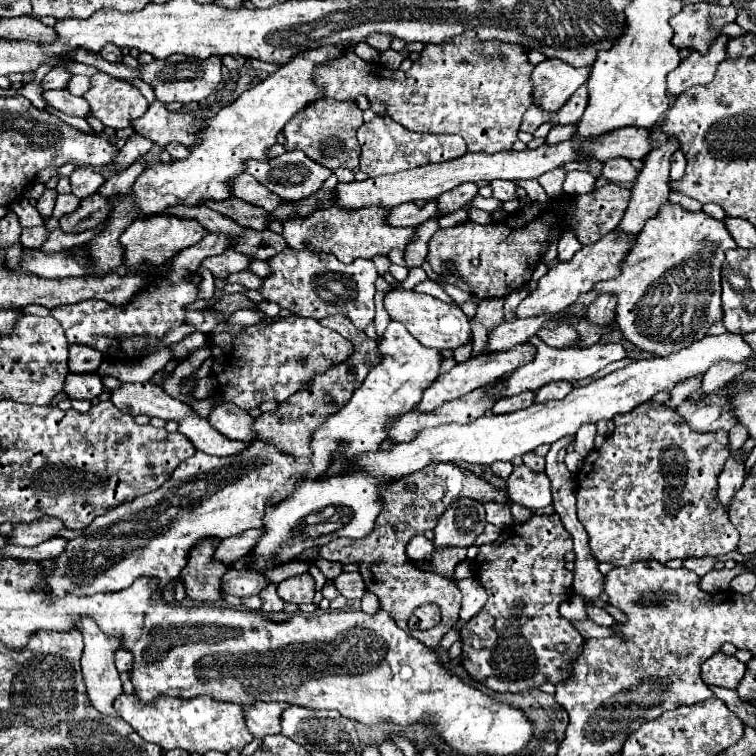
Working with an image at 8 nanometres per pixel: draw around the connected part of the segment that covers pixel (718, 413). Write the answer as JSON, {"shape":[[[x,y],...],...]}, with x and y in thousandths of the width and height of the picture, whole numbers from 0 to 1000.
{"shape":[[[940,521],[940,526],[933,526],[933,532],[927,534],[903,532],[893,545],[919,571],[967,569],[975,561],[975,556],[964,550],[964,540],[959,540],[959,529],[954,529],[954,521]]]}

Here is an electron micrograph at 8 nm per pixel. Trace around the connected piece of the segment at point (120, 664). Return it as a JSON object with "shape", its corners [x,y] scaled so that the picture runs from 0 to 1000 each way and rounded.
{"shape":[[[155,860],[152,862],[152,881],[155,886],[163,892],[163,889],[171,889],[171,884],[176,884],[176,870],[171,868],[171,862],[165,860]]]}

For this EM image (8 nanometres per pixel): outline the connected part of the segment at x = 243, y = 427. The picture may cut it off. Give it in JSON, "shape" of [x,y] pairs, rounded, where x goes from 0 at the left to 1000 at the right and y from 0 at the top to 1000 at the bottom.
{"shape":[[[292,532],[292,534],[282,537],[274,558],[287,571],[292,571],[295,577],[300,577],[306,582],[324,582],[324,585],[335,582],[335,571],[332,571],[335,553],[306,532]]]}

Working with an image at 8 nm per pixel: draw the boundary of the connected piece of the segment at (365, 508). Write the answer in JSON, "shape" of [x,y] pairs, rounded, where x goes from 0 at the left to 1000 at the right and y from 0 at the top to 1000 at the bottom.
{"shape":[[[954,442],[954,444],[933,444],[922,452],[917,452],[909,460],[901,460],[901,466],[882,471],[882,474],[861,474],[861,476],[845,476],[832,481],[824,489],[816,489],[811,495],[803,495],[795,503],[784,503],[776,511],[758,513],[755,521],[750,521],[745,529],[726,529],[716,534],[702,534],[700,540],[676,545],[676,548],[642,548],[631,553],[623,561],[583,561],[575,566],[562,566],[557,577],[538,587],[525,587],[517,595],[507,598],[485,598],[475,601],[470,614],[475,622],[438,630],[425,638],[409,635],[393,640],[390,651],[382,653],[377,661],[356,672],[351,680],[351,709],[340,717],[340,725],[335,725],[335,733],[340,735],[340,754],[353,754],[356,735],[366,735],[366,741],[385,741],[393,735],[393,730],[409,725],[433,720],[440,706],[419,709],[419,712],[403,712],[393,698],[401,693],[403,683],[425,677],[433,669],[454,672],[462,677],[459,688],[454,690],[454,698],[446,701],[443,709],[459,709],[459,712],[480,712],[493,701],[496,685],[504,677],[501,669],[501,651],[499,640],[509,635],[522,635],[530,630],[538,630],[544,624],[552,624],[562,619],[567,611],[623,611],[623,614],[639,614],[647,616],[655,608],[676,611],[681,603],[692,603],[718,585],[731,587],[745,577],[758,577],[774,558],[790,558],[790,556],[806,556],[813,548],[827,548],[837,542],[843,534],[851,534],[861,529],[864,521],[874,516],[888,516],[896,505],[919,497],[933,495],[935,487],[948,476],[970,476],[970,479],[988,479],[993,471],[993,460],[985,455],[983,442]]]}

